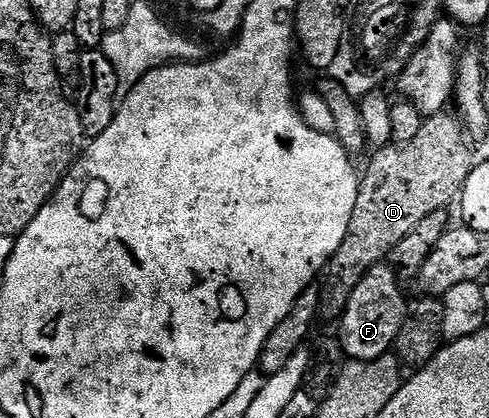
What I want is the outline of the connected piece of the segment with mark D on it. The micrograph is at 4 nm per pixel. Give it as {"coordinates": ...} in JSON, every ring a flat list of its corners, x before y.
{"coordinates":[[447,114,426,116,413,141,380,147,372,154,375,156,368,161,367,172,362,172,359,181,357,205,353,205,353,217,349,217,349,233,345,233,341,249,337,249,335,256,327,262,327,266,321,272,319,315,322,318,338,320,353,289,361,281,361,277,365,277,367,270,382,264,390,256,397,241,407,237,417,227,418,222,424,217,429,217,429,213,444,210,448,206,446,203,451,198,452,202,462,192,473,166,471,147,467,144,468,136,461,130,456,116]]}

